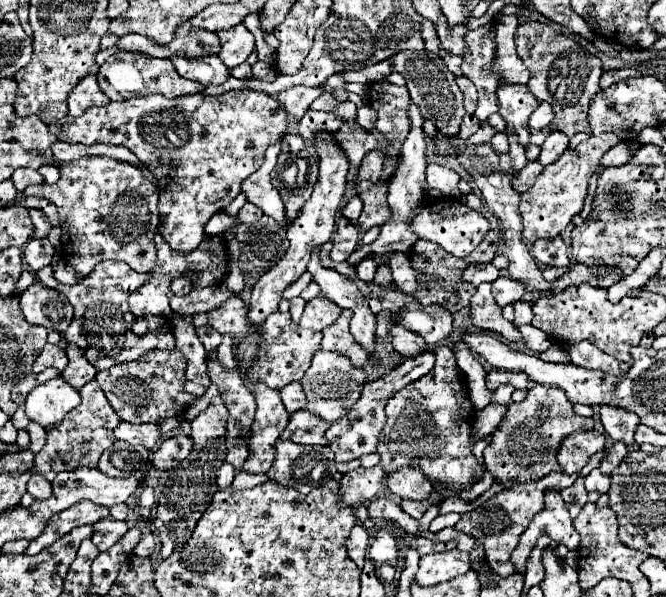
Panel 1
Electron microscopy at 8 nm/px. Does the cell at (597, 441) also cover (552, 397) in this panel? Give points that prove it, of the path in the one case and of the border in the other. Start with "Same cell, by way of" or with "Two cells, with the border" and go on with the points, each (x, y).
Two cells, with the border (563, 472), (563, 468), (559, 465), (558, 460), (558, 452), (561, 448), (562, 442), (569, 435), (572, 435), (575, 431), (581, 429), (594, 429)

